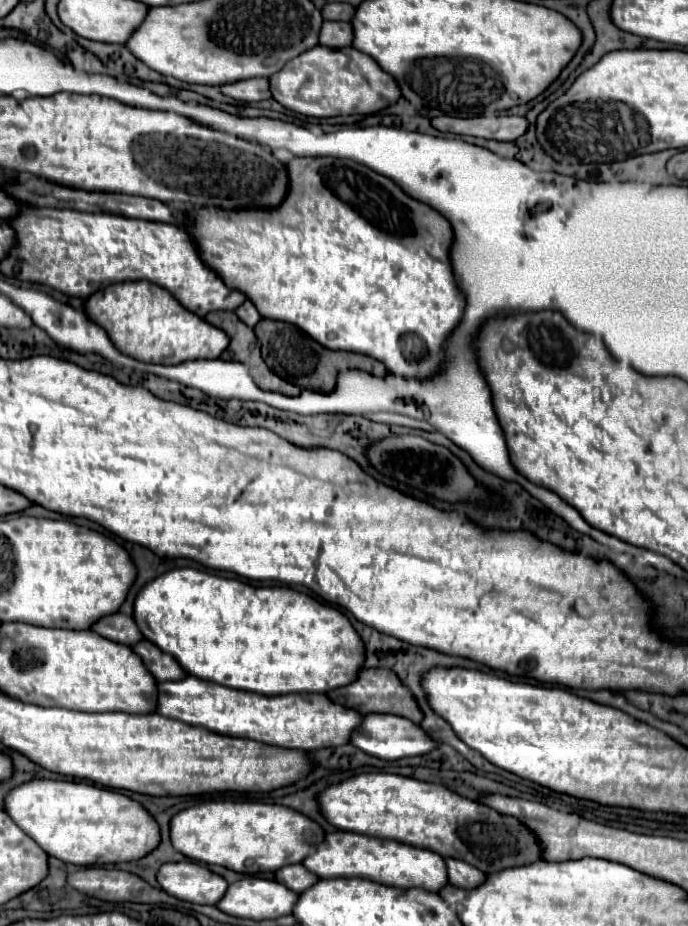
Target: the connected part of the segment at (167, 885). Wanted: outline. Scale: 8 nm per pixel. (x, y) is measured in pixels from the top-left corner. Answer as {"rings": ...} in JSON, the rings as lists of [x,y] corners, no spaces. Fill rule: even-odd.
{"rings":[[[191,861],[161,865],[157,879],[169,895],[199,905],[215,905],[227,891],[227,881],[221,875]]]}

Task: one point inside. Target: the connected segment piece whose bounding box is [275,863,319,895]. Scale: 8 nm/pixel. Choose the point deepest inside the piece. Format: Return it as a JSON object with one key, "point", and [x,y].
{"point":[296,877]}

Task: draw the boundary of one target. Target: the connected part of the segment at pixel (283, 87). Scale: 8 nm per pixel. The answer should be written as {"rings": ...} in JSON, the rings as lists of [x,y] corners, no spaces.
{"rings":[[[325,45],[313,47],[287,63],[277,75],[269,77],[273,99],[283,107],[311,115],[311,117],[337,117],[337,115],[371,115],[399,101],[401,89],[397,81],[385,73],[377,61],[355,47],[329,49]]]}

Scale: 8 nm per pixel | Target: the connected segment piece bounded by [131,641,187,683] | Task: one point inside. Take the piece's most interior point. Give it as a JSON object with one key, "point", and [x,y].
{"point":[164,668]}

